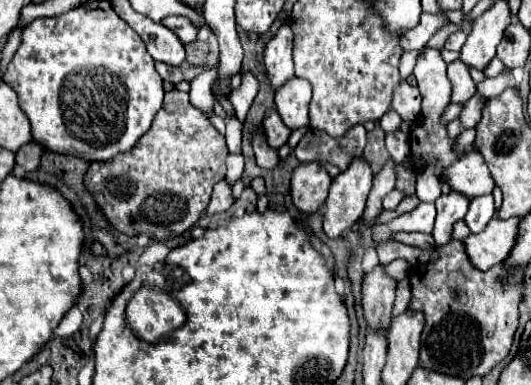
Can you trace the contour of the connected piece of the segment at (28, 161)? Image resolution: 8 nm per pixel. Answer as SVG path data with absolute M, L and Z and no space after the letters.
M27 142L17 150L17 164L23 166L27 172L31 172L39 166L41 154L43 154L43 148L37 142Z

